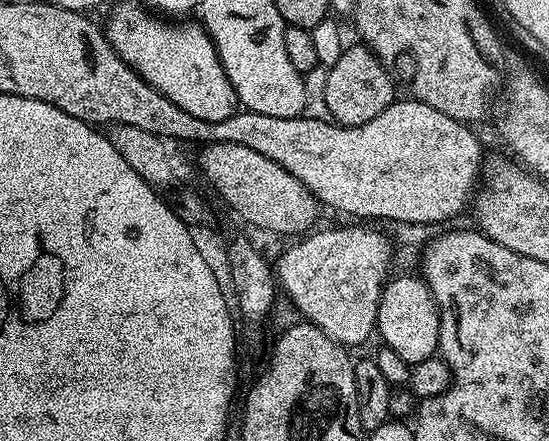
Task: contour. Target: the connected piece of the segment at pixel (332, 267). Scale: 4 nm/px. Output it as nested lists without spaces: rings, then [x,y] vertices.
[[[352,226],[356,227],[313,230],[301,238],[305,238],[301,243],[296,243],[293,247],[285,246],[274,263],[274,279],[279,290],[288,294],[289,301],[304,314],[301,316],[348,349],[355,349],[376,331],[380,295],[384,292],[384,284],[390,275],[387,271],[392,263],[392,247],[394,248],[393,240],[387,234],[384,236],[382,232],[375,231],[372,228],[375,226]]]

